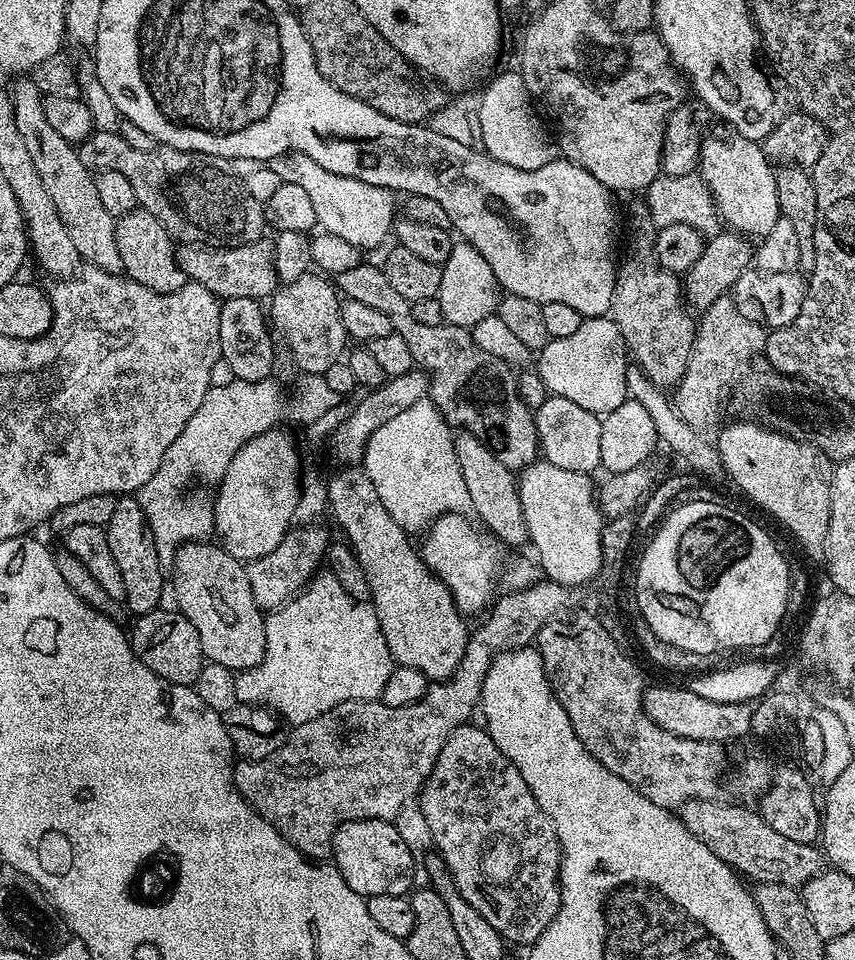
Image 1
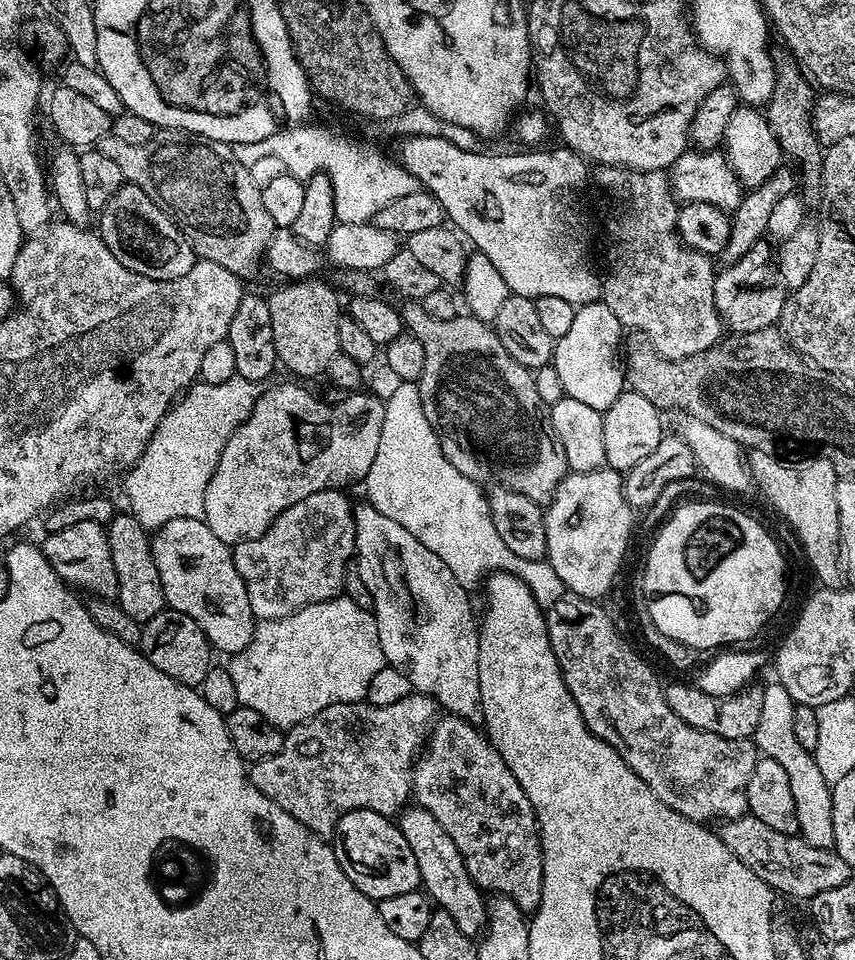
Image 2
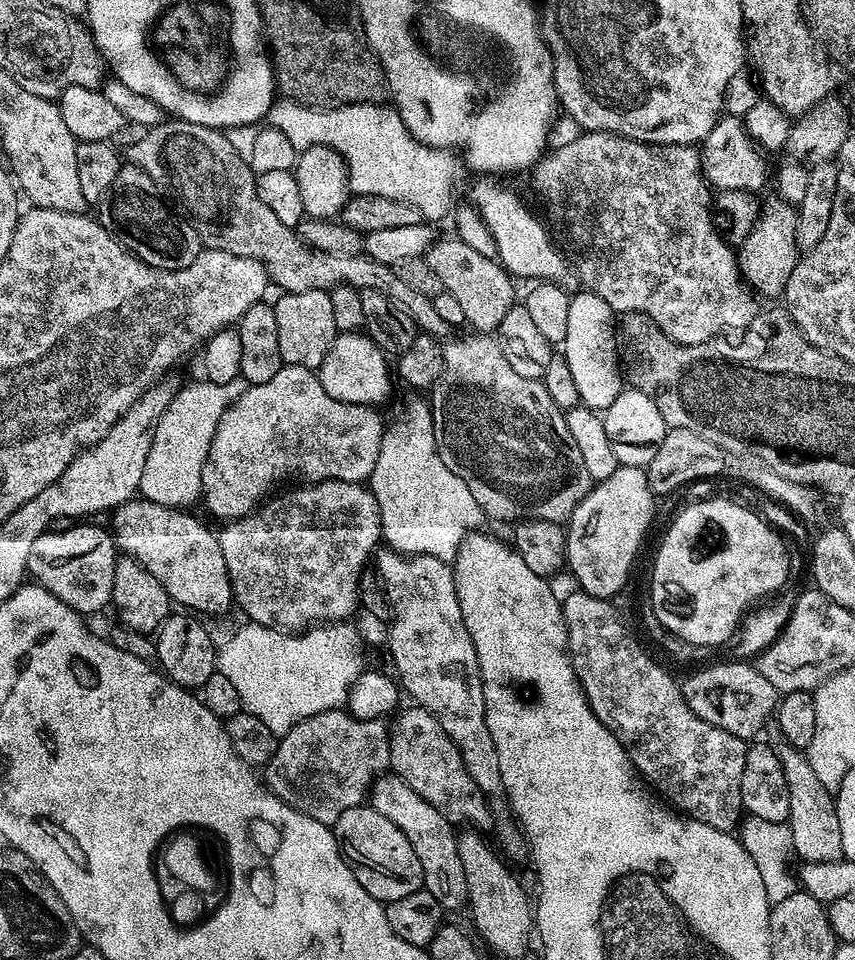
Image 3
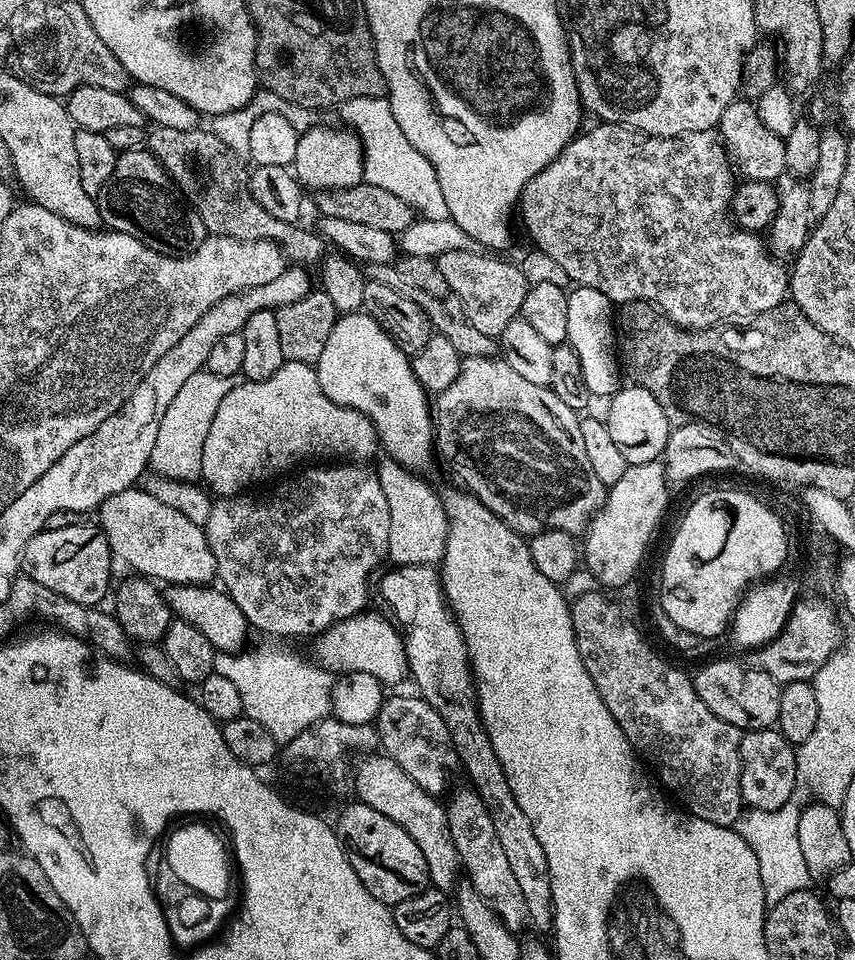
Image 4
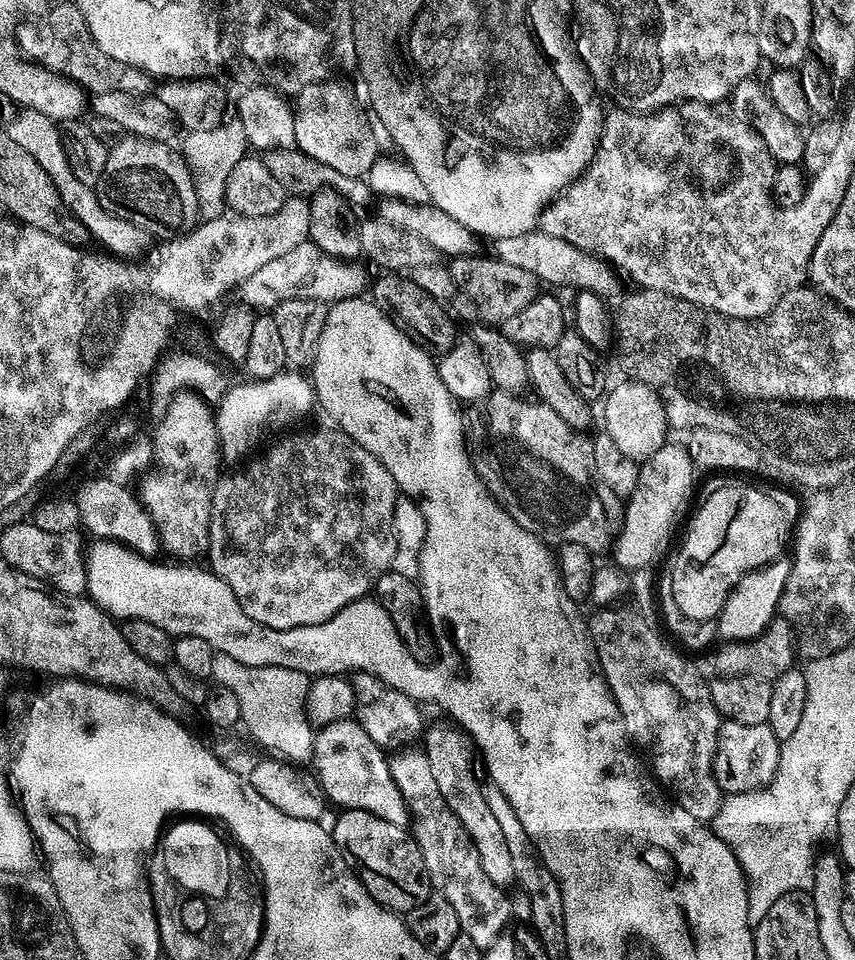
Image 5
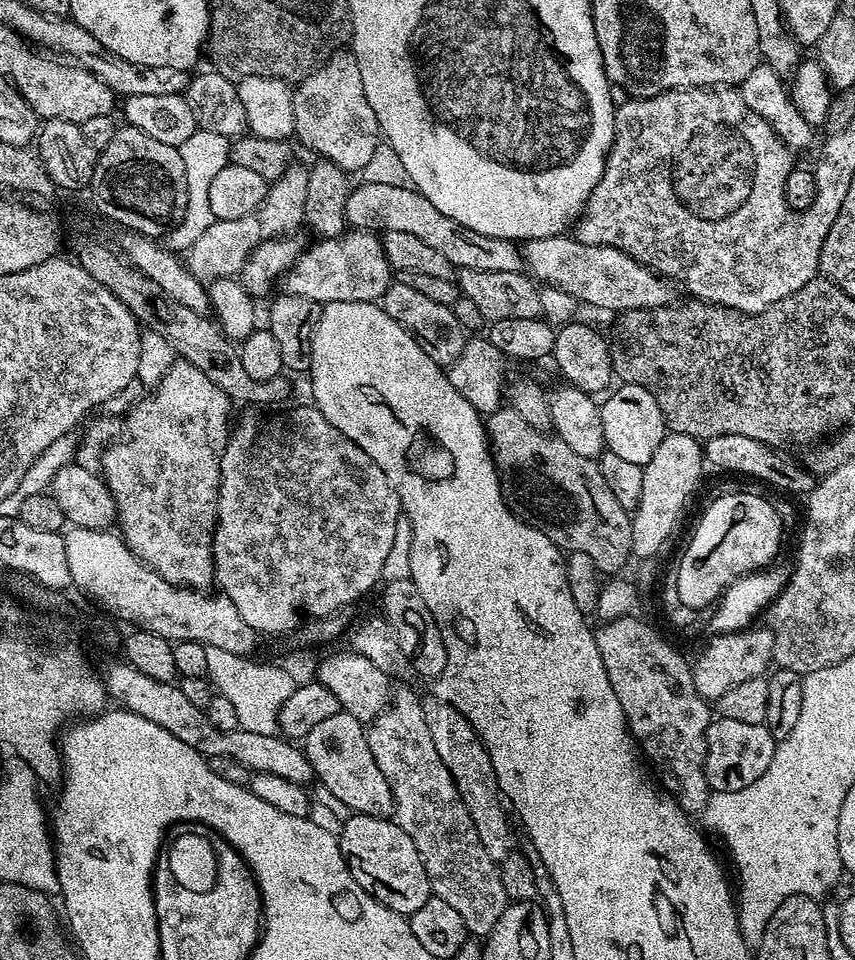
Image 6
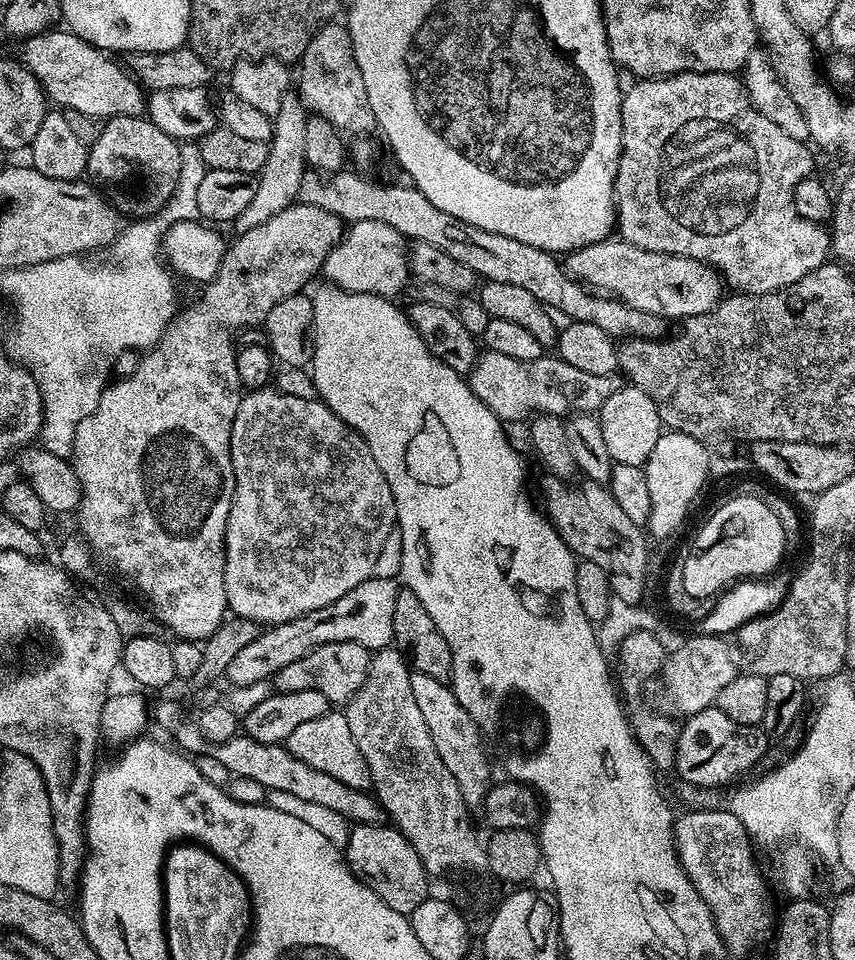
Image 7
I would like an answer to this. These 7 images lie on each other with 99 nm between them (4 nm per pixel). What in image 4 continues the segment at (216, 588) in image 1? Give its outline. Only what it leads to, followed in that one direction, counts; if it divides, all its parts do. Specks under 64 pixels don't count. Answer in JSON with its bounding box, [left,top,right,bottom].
[98,486,217,585]

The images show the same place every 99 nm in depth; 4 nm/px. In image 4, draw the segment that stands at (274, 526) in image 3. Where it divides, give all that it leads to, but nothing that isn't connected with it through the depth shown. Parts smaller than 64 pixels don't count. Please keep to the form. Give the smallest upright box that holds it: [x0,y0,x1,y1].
[203,462,390,638]

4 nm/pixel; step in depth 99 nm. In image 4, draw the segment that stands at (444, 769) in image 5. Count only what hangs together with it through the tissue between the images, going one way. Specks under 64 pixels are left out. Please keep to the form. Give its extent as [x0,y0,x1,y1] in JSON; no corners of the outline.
[446,786,528,933]

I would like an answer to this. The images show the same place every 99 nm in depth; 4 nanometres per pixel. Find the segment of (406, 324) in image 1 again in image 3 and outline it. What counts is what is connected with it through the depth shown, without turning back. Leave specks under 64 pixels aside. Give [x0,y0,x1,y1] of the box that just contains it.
[430,330,594,522]

